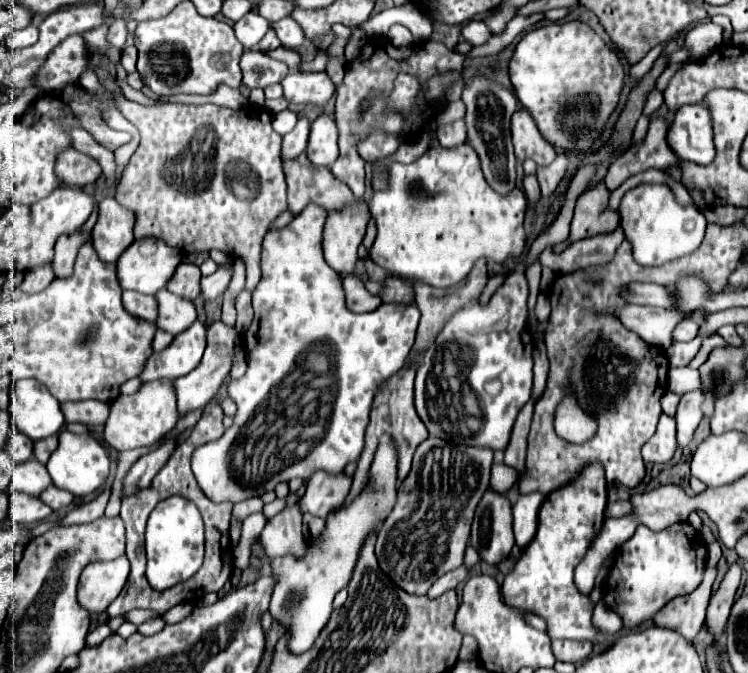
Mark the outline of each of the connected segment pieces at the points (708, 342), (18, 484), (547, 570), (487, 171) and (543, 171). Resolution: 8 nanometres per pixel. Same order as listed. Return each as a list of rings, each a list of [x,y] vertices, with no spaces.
[[[712,334],[712,336],[704,338],[704,342],[702,342],[702,346],[700,346],[700,350],[698,350],[698,354],[694,356],[694,360],[692,360],[688,366],[692,366],[692,368],[698,368],[698,366],[702,366],[702,364],[704,364],[704,360],[708,358],[710,350],[714,350],[714,348],[718,348],[718,346],[728,346],[728,344],[726,344],[726,340],[724,340],[722,336],[718,336],[718,334]]]
[[[30,458],[28,462],[16,464],[12,468],[12,490],[20,490],[30,496],[40,496],[42,490],[46,490],[50,484],[52,480],[46,466],[36,462],[36,458]]]
[[[600,464],[598,466],[588,466],[574,482],[570,482],[570,484],[562,486],[560,490],[554,490],[552,494],[548,494],[542,502],[542,508],[540,508],[538,532],[536,532],[534,540],[528,544],[528,548],[520,556],[514,570],[504,578],[504,584],[502,584],[504,602],[508,602],[508,606],[516,606],[516,608],[528,610],[530,614],[536,614],[536,616],[544,618],[544,622],[548,626],[550,640],[556,640],[556,638],[558,640],[568,640],[570,638],[570,640],[598,642],[598,640],[606,638],[592,626],[594,604],[590,602],[588,596],[580,594],[578,588],[574,586],[574,568],[584,558],[584,554],[586,554],[590,542],[594,540],[594,536],[600,532],[600,528],[604,524],[606,504],[608,504],[608,484],[606,484],[606,478],[604,478],[604,470],[600,470]]]
[[[472,78],[466,82],[462,92],[462,100],[466,102],[466,126],[468,126],[468,142],[478,152],[482,160],[482,172],[488,184],[498,194],[508,194],[516,186],[516,158],[512,148],[512,134],[510,134],[510,118],[516,112],[516,96],[504,88],[502,84],[490,78]]]
[[[558,154],[558,158],[550,166],[538,166],[536,178],[538,178],[538,184],[540,184],[544,198],[554,196],[560,180],[566,172],[566,166],[568,166],[568,154]]]

